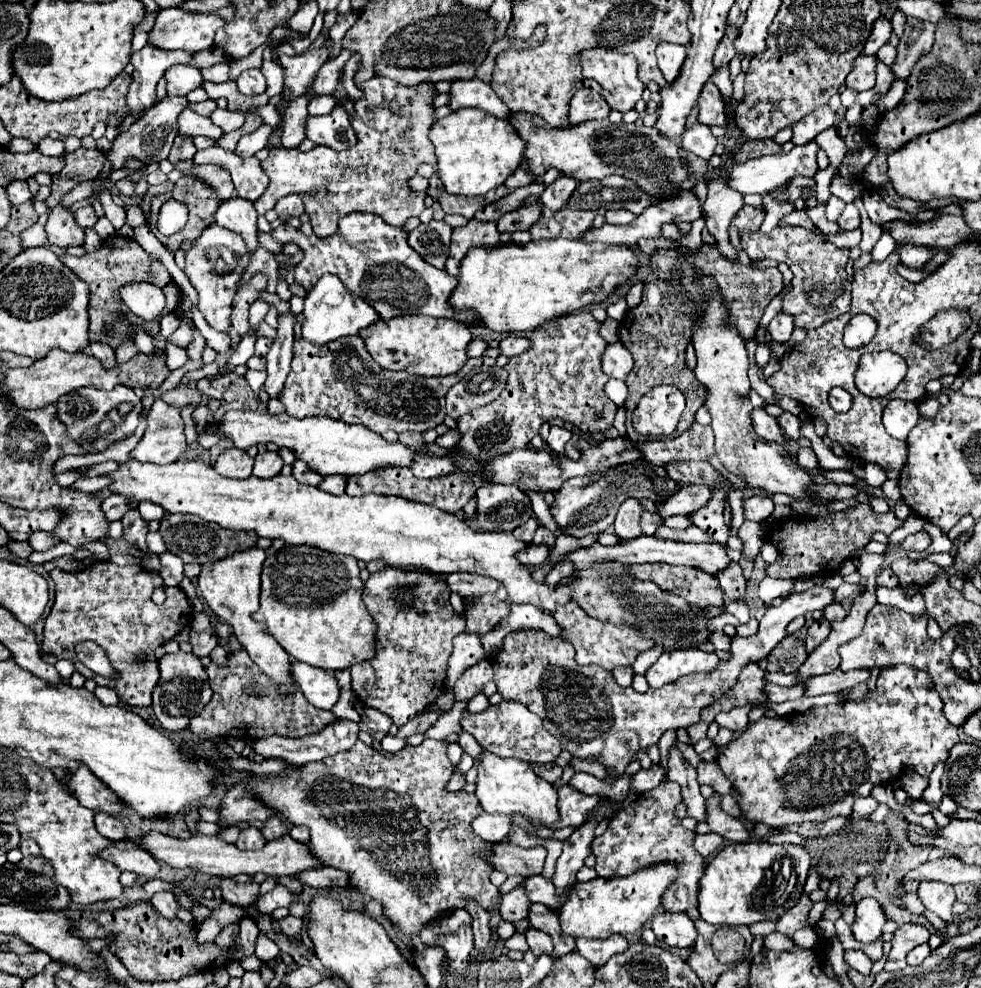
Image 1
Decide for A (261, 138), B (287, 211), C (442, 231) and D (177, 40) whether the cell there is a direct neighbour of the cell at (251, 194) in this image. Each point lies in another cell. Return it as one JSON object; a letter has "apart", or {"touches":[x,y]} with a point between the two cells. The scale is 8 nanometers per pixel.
{"A":{"touches":[242,156]},"B":"apart","C":"apart","D":"apart"}

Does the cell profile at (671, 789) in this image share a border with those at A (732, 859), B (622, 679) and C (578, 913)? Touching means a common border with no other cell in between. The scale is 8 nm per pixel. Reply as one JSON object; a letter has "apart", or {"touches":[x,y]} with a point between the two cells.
{"A":{"touches":[698,887]},"B":"apart","C":{"touches":[646,867]}}

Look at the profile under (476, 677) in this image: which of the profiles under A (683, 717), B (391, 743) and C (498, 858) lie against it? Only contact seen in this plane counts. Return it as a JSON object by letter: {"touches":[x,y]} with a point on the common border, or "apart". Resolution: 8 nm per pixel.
{"A":{"touches":[492,668]},"B":"apart","C":"apart"}

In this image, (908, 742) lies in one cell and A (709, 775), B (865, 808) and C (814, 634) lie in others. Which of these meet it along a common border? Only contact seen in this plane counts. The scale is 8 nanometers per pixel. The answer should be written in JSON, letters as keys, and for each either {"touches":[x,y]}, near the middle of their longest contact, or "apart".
{"A":{"touches":[726,777]},"B":{"touches":[854,802]},"C":"apart"}

